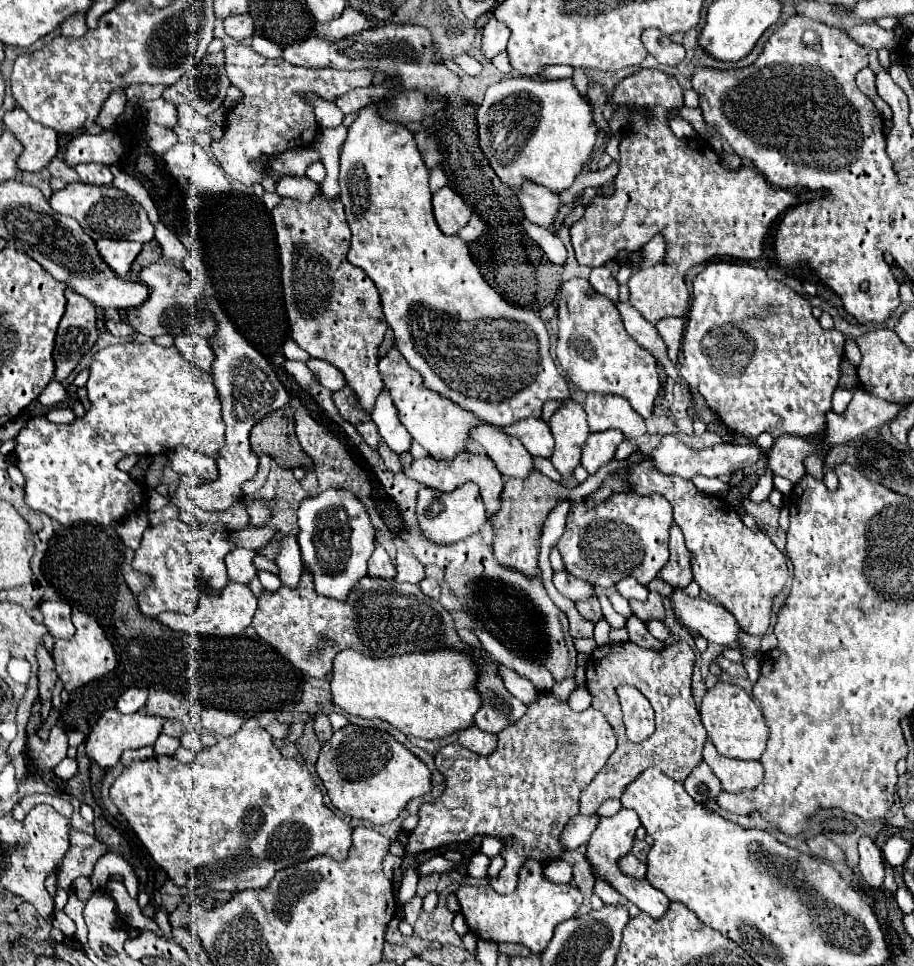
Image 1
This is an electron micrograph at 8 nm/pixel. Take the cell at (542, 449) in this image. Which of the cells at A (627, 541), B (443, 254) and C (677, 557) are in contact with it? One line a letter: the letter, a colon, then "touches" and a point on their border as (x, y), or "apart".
A: apart
B: touches (521, 420)
C: apart

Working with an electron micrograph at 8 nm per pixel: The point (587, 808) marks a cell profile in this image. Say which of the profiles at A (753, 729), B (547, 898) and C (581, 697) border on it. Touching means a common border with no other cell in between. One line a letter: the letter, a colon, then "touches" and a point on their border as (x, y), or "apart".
A: touches (702, 723)
B: apart
C: touches (590, 694)

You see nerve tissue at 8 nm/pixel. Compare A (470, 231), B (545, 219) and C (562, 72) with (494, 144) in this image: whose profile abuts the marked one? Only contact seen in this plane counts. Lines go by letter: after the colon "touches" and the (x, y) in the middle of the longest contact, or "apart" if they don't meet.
A: apart
B: touches (537, 183)
C: touches (554, 80)

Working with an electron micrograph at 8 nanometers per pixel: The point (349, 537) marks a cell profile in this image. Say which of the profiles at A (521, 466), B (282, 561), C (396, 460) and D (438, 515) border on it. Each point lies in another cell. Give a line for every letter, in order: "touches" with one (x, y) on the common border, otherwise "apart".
A: apart
B: touches (299, 549)
C: apart
D: apart

